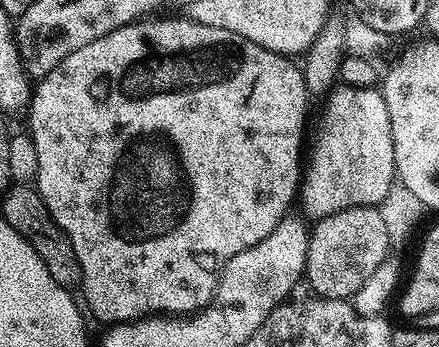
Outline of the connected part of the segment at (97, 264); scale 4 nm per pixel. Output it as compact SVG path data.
M180 16L178 18L162 18L159 22L146 22L150 20L139 20L130 23L129 26L121 26L104 36L100 36L91 42L83 41L65 58L55 61L54 67L42 78L39 86L33 87L28 107L30 114L30 127L28 133L36 144L36 161L40 163L38 177L36 179L36 189L38 195L44 200L48 208L50 218L68 236L68 240L74 249L76 260L82 269L82 281L80 291L87 302L87 311L94 313L100 321L105 324L117 324L120 322L132 322L135 318L145 318L147 316L189 316L210 304L210 299L214 297L214 289L218 287L218 276L222 265L232 256L244 252L244 248L252 248L260 240L264 240L276 228L276 224L287 217L290 201L295 201L300 190L300 159L304 154L304 138L302 142L302 129L306 126L306 98L308 91L306 81L301 69L297 65L293 66L291 59L285 54L277 54L260 44L252 44L252 40L244 40L244 36L236 36L236 32L228 32L228 28L208 28L208 24L196 24L190 18Z

